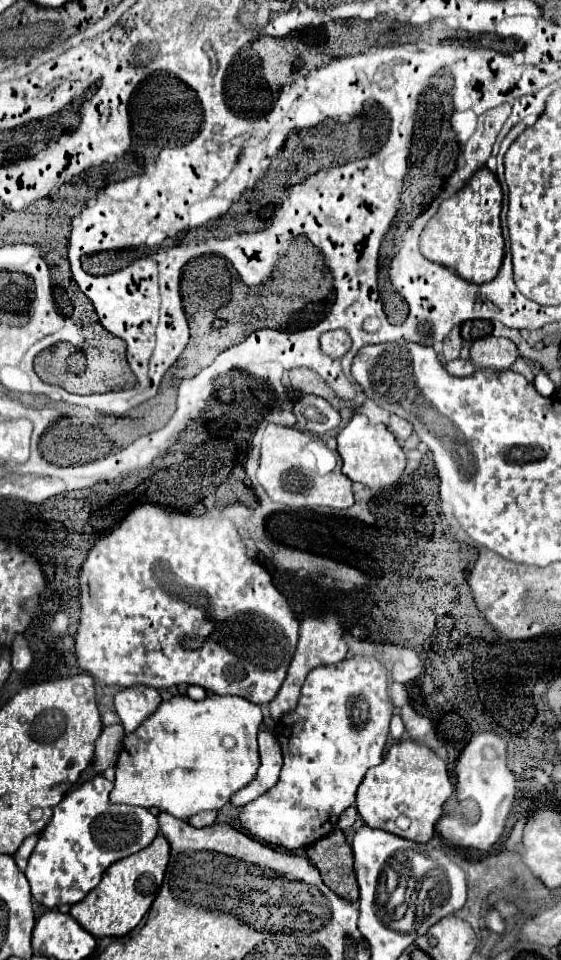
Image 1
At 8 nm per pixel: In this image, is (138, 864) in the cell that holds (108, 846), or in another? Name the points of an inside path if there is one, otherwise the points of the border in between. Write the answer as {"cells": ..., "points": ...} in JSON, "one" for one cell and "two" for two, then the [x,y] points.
{"cells":"two","points":[[71,906],[85,899],[90,892],[97,888],[105,871],[113,863],[141,852],[160,834]]}

